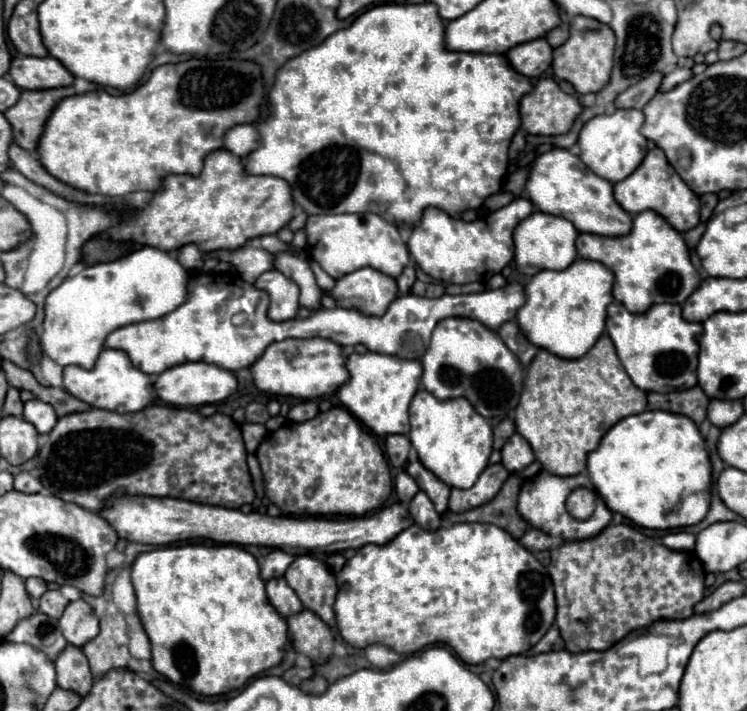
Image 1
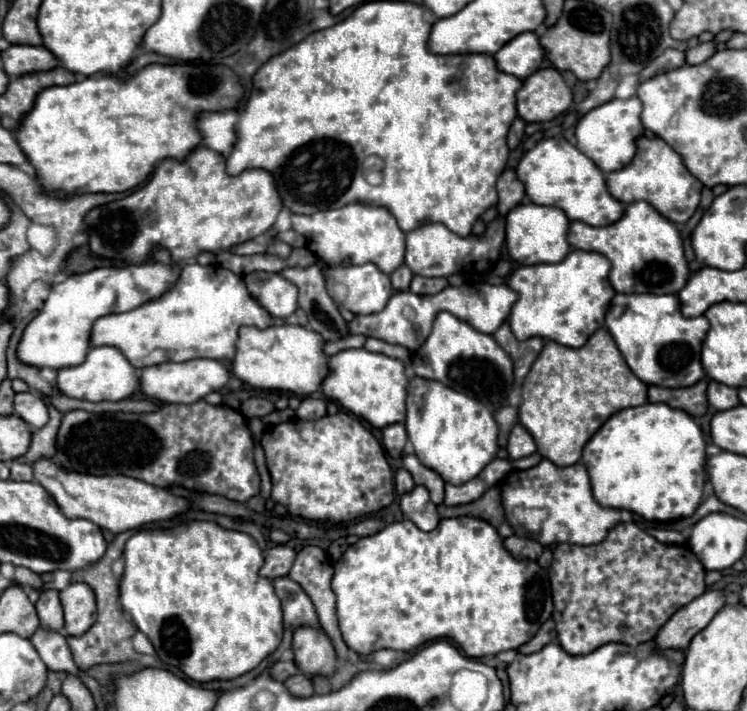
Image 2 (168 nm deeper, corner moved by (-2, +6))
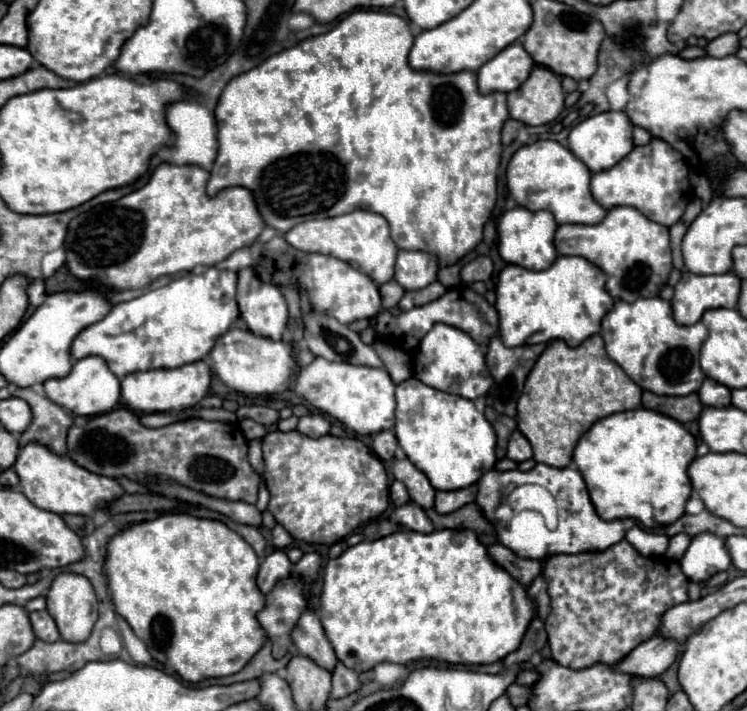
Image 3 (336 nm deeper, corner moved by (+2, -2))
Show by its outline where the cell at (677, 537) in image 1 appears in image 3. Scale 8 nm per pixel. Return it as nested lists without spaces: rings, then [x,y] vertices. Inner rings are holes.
[[[632,527],[630,531],[626,531],[626,541],[640,553],[646,557],[660,557],[666,553],[668,549],[668,535],[656,535],[656,533],[648,533],[640,527]]]

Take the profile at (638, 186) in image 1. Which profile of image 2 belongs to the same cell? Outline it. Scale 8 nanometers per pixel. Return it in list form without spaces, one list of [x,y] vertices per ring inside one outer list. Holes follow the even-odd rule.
[[[658,137],[638,139],[638,151],[634,159],[626,167],[622,167],[622,171],[612,171],[606,177],[606,183],[608,191],[624,205],[646,201],[658,213],[662,213],[666,219],[678,225],[684,225],[694,215],[704,187],[702,183],[698,183],[698,179],[694,179],[694,175],[690,175],[690,171],[686,171],[686,167],[682,167],[680,155]]]

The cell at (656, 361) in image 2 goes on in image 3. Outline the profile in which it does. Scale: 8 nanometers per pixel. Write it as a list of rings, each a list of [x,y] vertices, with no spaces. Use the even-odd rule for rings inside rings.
[[[660,297],[636,299],[634,303],[616,301],[610,315],[601,323],[600,335],[606,343],[608,357],[646,391],[656,395],[690,395],[696,393],[704,381],[698,355],[708,335],[706,327],[702,323],[690,327],[674,323],[670,303]]]

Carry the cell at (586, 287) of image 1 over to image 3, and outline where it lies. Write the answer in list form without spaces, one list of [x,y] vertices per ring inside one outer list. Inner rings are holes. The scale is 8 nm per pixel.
[[[560,255],[544,271],[530,271],[520,265],[506,265],[496,281],[496,311],[498,311],[498,335],[506,347],[546,343],[552,339],[564,339],[570,347],[576,347],[590,335],[600,333],[602,317],[614,305],[604,289],[606,275],[582,257]]]

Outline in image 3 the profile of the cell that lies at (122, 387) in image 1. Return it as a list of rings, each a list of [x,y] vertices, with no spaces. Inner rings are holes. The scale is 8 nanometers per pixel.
[[[86,357],[86,359],[78,359],[66,377],[46,381],[44,391],[52,403],[62,405],[64,409],[72,411],[74,415],[90,417],[90,415],[108,413],[110,409],[114,409],[118,405],[118,399],[120,399],[118,383],[120,383],[120,379],[106,367],[106,363],[102,363],[102,359]]]

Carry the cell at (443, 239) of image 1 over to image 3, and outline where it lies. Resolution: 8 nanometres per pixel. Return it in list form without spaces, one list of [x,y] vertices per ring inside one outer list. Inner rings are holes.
[[[398,251],[394,279],[406,291],[416,291],[428,287],[436,281],[438,259],[426,255],[424,251]]]

